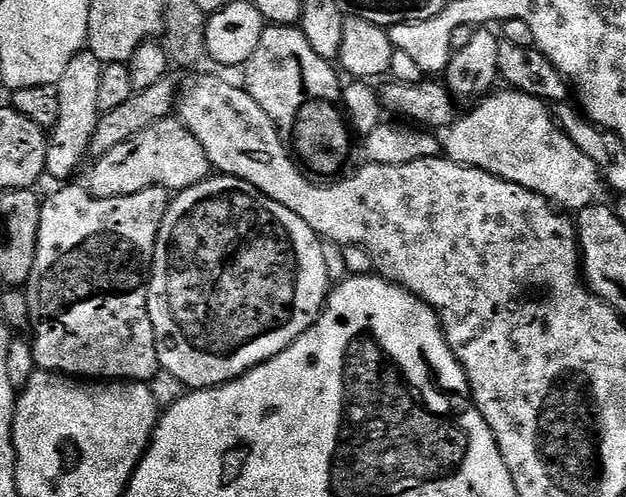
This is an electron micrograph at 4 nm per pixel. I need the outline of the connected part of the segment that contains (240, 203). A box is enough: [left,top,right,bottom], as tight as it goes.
[148,175,330,390]

